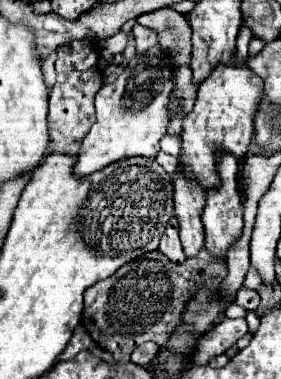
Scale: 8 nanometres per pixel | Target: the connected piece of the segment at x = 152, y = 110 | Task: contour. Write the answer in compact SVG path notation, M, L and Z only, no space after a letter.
M153 45L143 55L135 55L129 61L127 71L123 71L115 83L103 85L95 95L97 121L83 139L75 163L75 175L91 175L109 163L127 157L141 155L155 159L159 153L159 139L165 135L169 123L167 103L171 87L171 59L167 59L167 53L159 45Z

